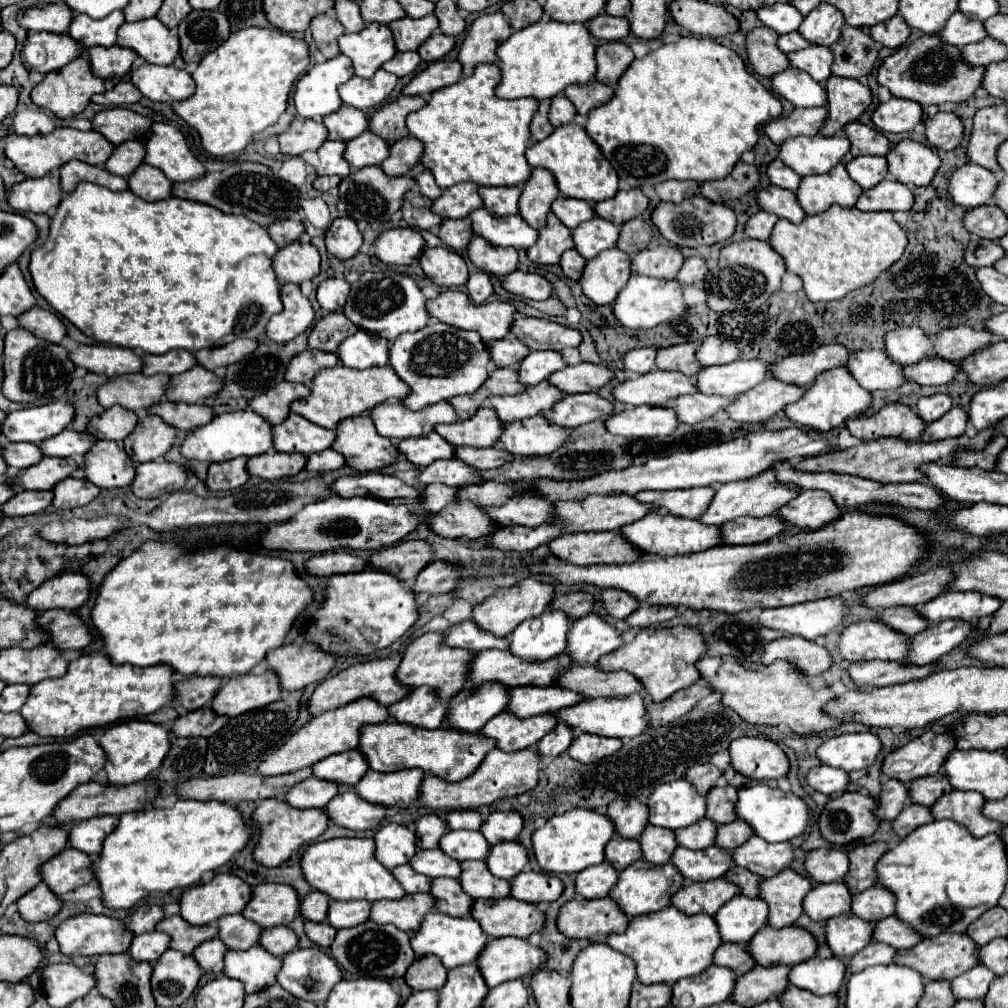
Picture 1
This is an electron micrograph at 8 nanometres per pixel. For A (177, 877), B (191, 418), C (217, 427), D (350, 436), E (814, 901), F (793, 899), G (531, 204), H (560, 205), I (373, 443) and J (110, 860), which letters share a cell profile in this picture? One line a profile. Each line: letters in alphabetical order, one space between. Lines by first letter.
A J
B
C
D I
E
F
G
H

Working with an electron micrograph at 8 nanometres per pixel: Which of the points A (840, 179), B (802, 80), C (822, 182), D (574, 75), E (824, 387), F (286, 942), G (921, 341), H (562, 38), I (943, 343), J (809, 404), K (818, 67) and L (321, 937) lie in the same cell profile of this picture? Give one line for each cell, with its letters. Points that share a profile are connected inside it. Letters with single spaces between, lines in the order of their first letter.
A C
B
D H
E J
F
G
I
K
L

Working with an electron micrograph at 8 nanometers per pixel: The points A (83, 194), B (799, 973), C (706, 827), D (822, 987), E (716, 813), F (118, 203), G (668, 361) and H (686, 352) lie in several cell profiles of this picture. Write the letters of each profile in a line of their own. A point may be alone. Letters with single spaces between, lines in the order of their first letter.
A F
B D
C
E
G H

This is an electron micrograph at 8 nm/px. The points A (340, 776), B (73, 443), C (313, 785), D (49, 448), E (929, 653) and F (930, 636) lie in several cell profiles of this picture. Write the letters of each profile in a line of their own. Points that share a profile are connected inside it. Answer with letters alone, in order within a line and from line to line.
A
B D
C
E F

